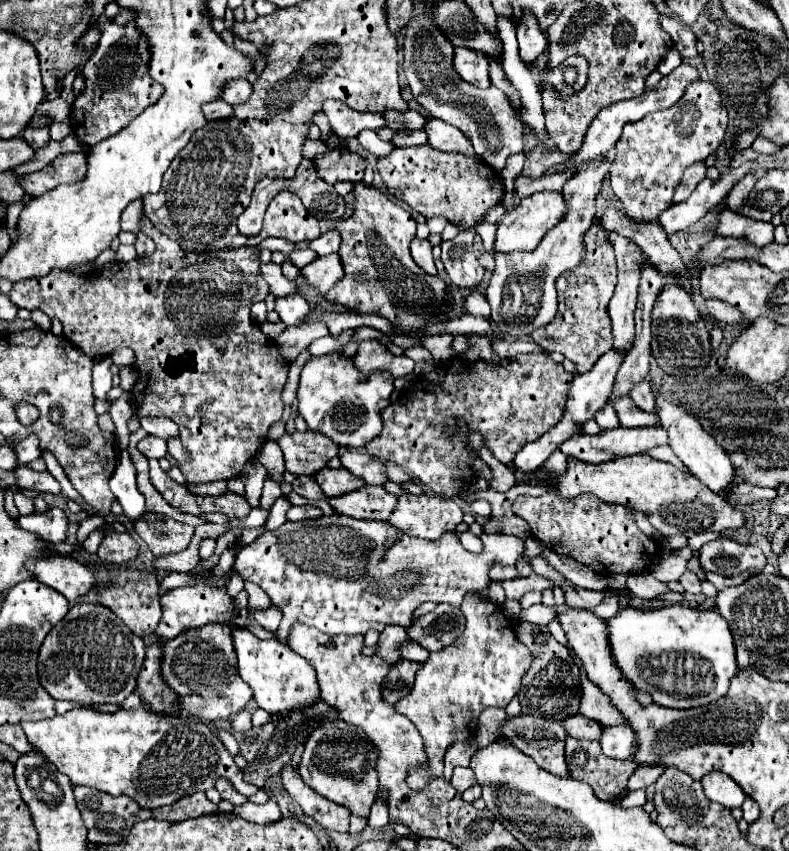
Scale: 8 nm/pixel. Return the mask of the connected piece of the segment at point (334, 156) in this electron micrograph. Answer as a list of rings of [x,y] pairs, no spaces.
[[[332,150],[328,154],[322,154],[314,158],[316,170],[328,184],[336,184],[342,180],[360,182],[366,170],[366,164],[362,162],[362,156],[348,150]]]

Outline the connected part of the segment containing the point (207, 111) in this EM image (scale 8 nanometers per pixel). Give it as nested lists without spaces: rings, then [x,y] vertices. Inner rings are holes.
[[[212,100],[204,104],[204,116],[208,116],[208,120],[226,120],[232,116],[232,112],[232,106],[224,100]]]

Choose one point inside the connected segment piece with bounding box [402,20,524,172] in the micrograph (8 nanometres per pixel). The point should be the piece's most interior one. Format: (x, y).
(485, 117)

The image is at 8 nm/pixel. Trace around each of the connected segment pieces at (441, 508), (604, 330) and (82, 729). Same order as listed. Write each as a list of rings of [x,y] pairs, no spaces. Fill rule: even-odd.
[[[402,494],[388,522],[400,532],[424,540],[436,540],[444,532],[452,532],[462,522],[462,508],[444,496],[436,494]]]
[[[598,224],[586,232],[586,258],[570,272],[556,280],[558,288],[558,314],[544,328],[534,330],[532,340],[548,352],[560,352],[574,362],[576,372],[584,374],[596,360],[612,348],[612,322],[608,316],[608,302],[616,286],[616,256],[608,232]]]
[[[72,708],[64,716],[56,714],[54,718],[24,722],[20,726],[32,748],[38,754],[42,754],[48,762],[52,762],[58,768],[58,772],[66,774],[74,786],[90,786],[112,796],[122,794],[136,800],[140,808],[154,810],[164,804],[174,804],[176,800],[192,792],[206,792],[214,788],[214,782],[220,776],[228,778],[234,784],[234,788],[244,796],[252,796],[258,792],[256,786],[242,782],[240,768],[234,764],[234,758],[228,754],[220,738],[210,730],[210,726],[204,722],[194,722],[190,718],[162,718],[144,708],[122,708],[114,714],[104,714],[90,708]]]

